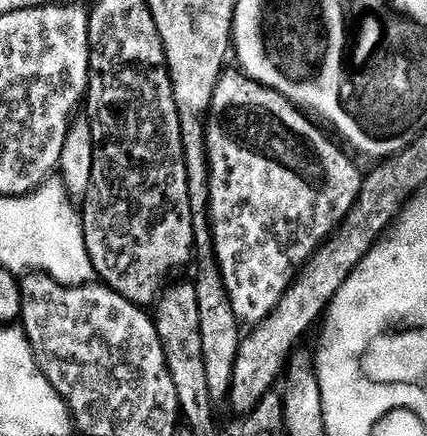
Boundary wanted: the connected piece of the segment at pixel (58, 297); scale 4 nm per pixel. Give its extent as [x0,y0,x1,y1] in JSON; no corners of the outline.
[20,271,170,379]

